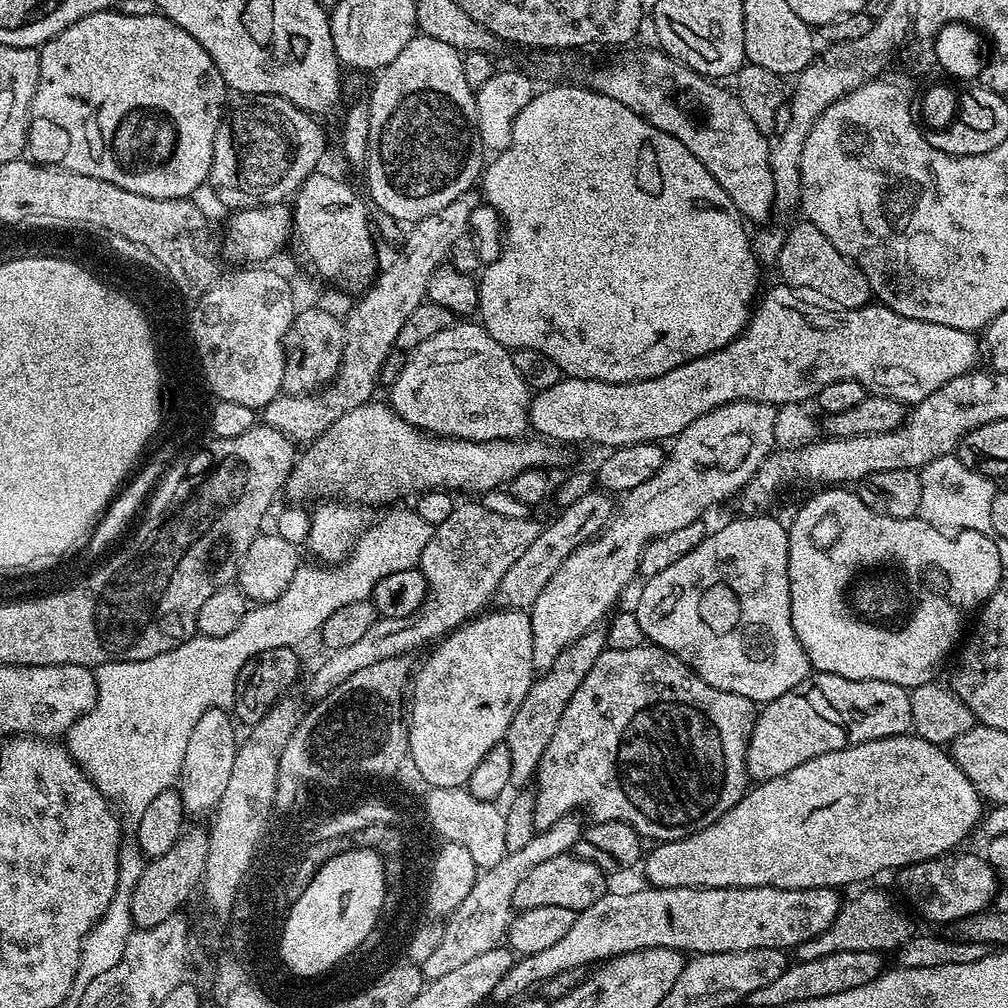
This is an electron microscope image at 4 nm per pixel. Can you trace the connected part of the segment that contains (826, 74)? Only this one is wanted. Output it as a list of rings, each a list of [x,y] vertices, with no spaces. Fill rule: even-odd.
[[[828,56],[825,60],[817,59],[795,77],[796,89],[791,89],[790,105],[793,110],[793,121],[790,127],[781,136],[771,141],[768,153],[774,174],[774,190],[776,191],[777,205],[782,209],[796,208],[800,203],[800,155],[802,146],[806,146],[806,138],[817,120],[833,100],[853,92],[859,84],[865,83],[866,75],[860,68],[840,68],[836,57]]]

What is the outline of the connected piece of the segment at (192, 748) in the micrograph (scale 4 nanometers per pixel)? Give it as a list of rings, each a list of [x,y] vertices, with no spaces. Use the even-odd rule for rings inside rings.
[[[208,708],[202,718],[194,722],[194,730],[190,730],[190,742],[186,742],[182,783],[178,788],[184,800],[185,813],[211,813],[219,804],[226,790],[226,782],[230,782],[230,770],[236,757],[238,735],[236,736],[235,727],[237,728],[237,725],[233,717],[223,708]]]

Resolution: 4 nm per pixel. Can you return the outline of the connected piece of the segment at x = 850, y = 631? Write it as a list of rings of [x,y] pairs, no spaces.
[[[828,486],[820,491],[824,492],[810,497],[797,510],[792,524],[787,525],[788,581],[790,582],[790,602],[792,603],[792,625],[798,642],[804,647],[804,653],[808,656],[809,665],[815,671],[838,674],[847,680],[894,682],[909,690],[920,684],[929,683],[933,679],[932,671],[947,658],[948,651],[950,651],[950,656],[953,649],[957,647],[958,641],[965,631],[964,619],[967,618],[968,611],[970,611],[970,616],[970,613],[979,609],[980,605],[988,600],[992,591],[1000,585],[1002,565],[996,549],[996,540],[992,536],[984,536],[981,532],[957,531],[955,534],[949,534],[947,531],[928,524],[923,518],[903,520],[902,518],[883,516],[870,510],[870,506],[866,506],[858,499],[855,491],[844,486]]]

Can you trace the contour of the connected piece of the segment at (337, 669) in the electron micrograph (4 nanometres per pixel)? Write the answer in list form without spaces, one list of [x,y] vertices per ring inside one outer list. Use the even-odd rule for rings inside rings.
[[[457,503],[450,518],[433,527],[430,542],[426,542],[426,550],[422,550],[418,567],[421,572],[430,574],[422,606],[418,606],[410,618],[377,619],[360,641],[346,646],[346,650],[325,655],[308,684],[309,701],[315,702],[330,694],[330,690],[342,686],[346,678],[358,674],[365,666],[374,666],[374,662],[382,662],[382,658],[413,653],[414,648],[423,644],[431,645],[475,617],[483,609],[480,607],[495,597],[498,582],[502,582],[506,570],[522,558],[526,546],[538,538],[540,529],[541,525],[535,524],[532,518],[502,518],[502,514],[486,510],[483,503]]]

